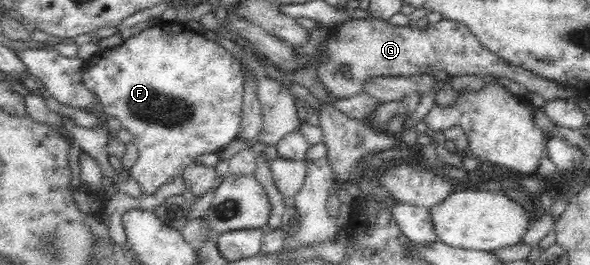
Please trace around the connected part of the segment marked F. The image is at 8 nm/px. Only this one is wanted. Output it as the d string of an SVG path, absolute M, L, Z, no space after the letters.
M161 22L142 30L140 33L136 33L127 40L123 40L119 46L104 50L100 49L99 52L85 61L83 81L86 88L96 94L96 98L100 99L103 112L108 116L118 118L121 122L121 128L128 130L130 141L137 146L138 158L130 168L129 174L140 184L141 190L146 194L152 195L170 178L182 176L184 168L196 162L196 156L219 151L227 144L230 144L232 140L237 138L241 127L244 92L244 75L241 63L216 41L204 37L203 33L197 33L181 22Z

